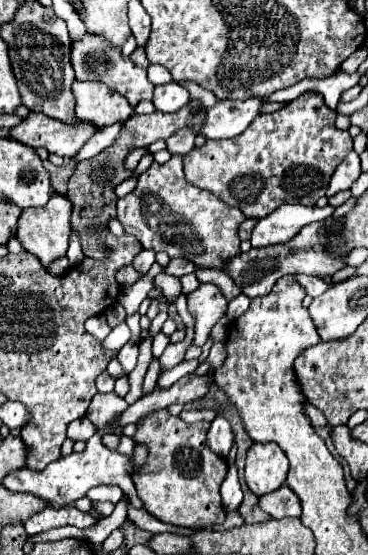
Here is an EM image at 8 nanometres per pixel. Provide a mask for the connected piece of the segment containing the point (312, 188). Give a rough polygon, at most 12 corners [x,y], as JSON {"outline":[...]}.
{"outline":[[322,95],[184,157],[186,179],[262,219],[316,205],[352,151]]}

